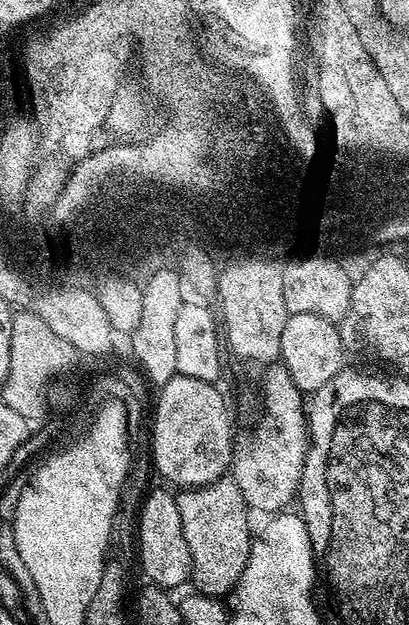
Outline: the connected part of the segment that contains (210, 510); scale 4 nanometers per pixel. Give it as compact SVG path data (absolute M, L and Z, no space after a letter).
M221 479L213 485L181 490L176 497L176 506L182 517L182 533L190 550L193 588L214 598L227 596L245 569L252 542L248 521L250 510L241 491L231 480Z

